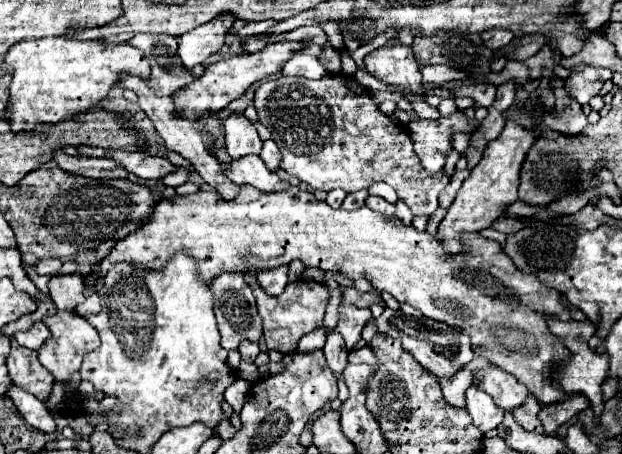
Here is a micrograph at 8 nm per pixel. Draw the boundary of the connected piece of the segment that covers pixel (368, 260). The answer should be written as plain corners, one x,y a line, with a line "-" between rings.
242,186
240,196
236,196
236,198
230,200
230,202
222,200
218,192
198,190
198,192
186,194
186,196
176,194
176,196
172,196
172,198
162,198
162,200
156,204
156,208
152,210
152,216
148,218
148,224
142,224
136,232
132,232
132,234
128,234
126,238
122,238
120,242
116,242
114,248
110,250
110,254
108,254
98,266
92,266
92,270
90,270
88,278
86,278
86,284
94,284
94,276
96,276
96,278
106,276
106,272
108,272
106,268
110,268
110,266
114,266
114,264
118,264
118,262
126,262
126,264
130,264
130,266
134,266
134,268
140,268
140,270
154,270
154,272
156,272
156,270
164,268
164,264
166,264
174,254
188,254
188,256
192,256
192,258
196,260
196,270
200,272
200,278
202,278
202,280
212,280
212,278
220,276
222,272
246,272
248,268
252,268
254,272
260,272
260,270
268,270
268,268
286,266
286,264
290,264
292,260
300,260
304,266
316,266
316,268
322,268
322,270
340,272
340,274
344,274
348,280
356,280
356,278
366,278
366,280
370,280
372,286
374,286
376,290
380,290
380,292
382,292
382,290
390,292
398,302
406,302
406,304
414,306
414,308
420,310
426,318
432,318
432,320
438,320
438,322
446,322
448,326
458,328
458,330
462,330
464,334
468,334
470,340
472,340
472,352
474,352
476,356
482,356
482,358
490,360
492,364
496,364
498,368
506,370
508,374
516,376
516,380
522,382
522,384
530,390
530,394
534,394
534,396
540,400
542,406
544,406
544,404
552,404
552,402
556,402
556,400
562,400
562,398
564,398
564,392
562,392
558,386
552,386
552,372
554,372
554,370
552,370
552,364
560,364
562,360
568,360
568,358
570,358
570,352
568,352
568,348
562,344
560,338
556,338
554,334
550,334
550,330
548,330
548,326
546,326
546,316
544,316
544,314
554,314
554,316
558,316
560,320
570,320
570,312
568,312
568,310
564,308
564,304
560,302
560,294
558,294
554,288
544,286
536,276
520,272
520,270
512,264
512,260
508,260
508,256
504,256
504,252
502,252
502,248
500,248
500,244
498,244
496,240
482,238
480,234
462,234
462,238
464,238
464,242
466,242
468,252
462,254
462,256
452,256
452,258
446,260
446,258
444,258
444,248
442,248
442,244
440,244
438,240
432,240
426,232
420,232
420,230
416,230
414,226
404,226
398,218
394,218
394,220
384,220
378,212
374,212
374,210
370,210
370,208
366,208
366,206
362,206
362,208
358,208
358,210
344,210
344,208
334,210
334,208
330,208
326,202
318,200
312,192
300,190
298,186
292,186
290,190
286,190
286,192
276,192
276,194
260,192
260,190
252,188
252,186

